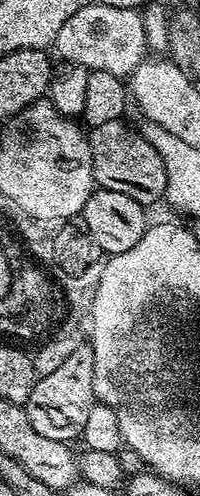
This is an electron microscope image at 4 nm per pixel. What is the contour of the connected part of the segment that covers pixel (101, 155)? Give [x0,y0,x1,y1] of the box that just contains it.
[89,119,166,205]

